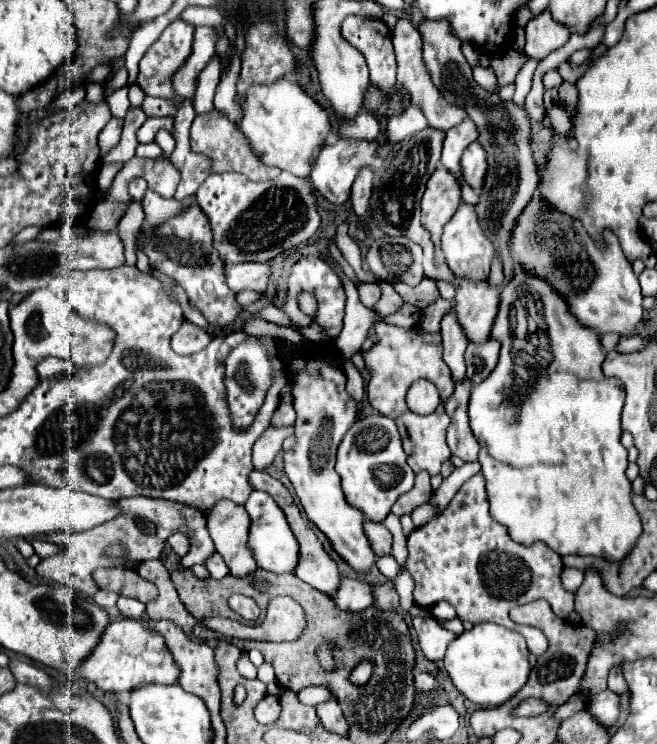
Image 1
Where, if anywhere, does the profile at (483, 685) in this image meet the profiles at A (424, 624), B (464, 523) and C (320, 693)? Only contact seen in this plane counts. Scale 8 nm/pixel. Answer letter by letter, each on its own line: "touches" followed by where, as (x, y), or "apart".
A: touches (447, 648)
B: touches (509, 629)
C: apart

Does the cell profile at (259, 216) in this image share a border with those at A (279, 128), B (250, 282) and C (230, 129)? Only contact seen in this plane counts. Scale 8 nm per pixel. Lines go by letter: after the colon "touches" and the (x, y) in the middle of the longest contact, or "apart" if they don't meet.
A: touches (296, 175)
B: touches (245, 262)
C: touches (247, 176)

